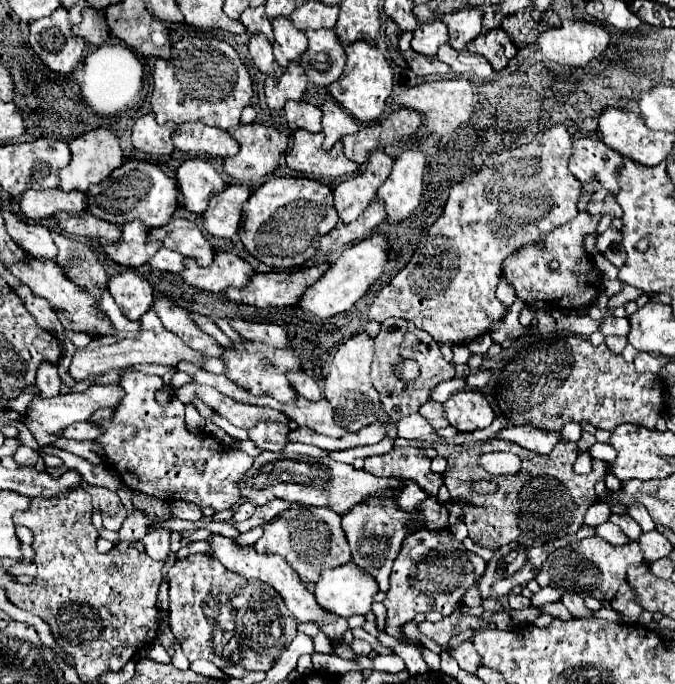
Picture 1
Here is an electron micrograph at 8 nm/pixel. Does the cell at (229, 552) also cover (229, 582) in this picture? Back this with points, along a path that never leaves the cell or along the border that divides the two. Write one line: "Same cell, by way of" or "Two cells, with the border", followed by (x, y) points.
Two cells, with the border (210, 555), (212, 558), (218, 559), (228, 570), (240, 574), (244, 578), (256, 579), (272, 586), (282, 598)

